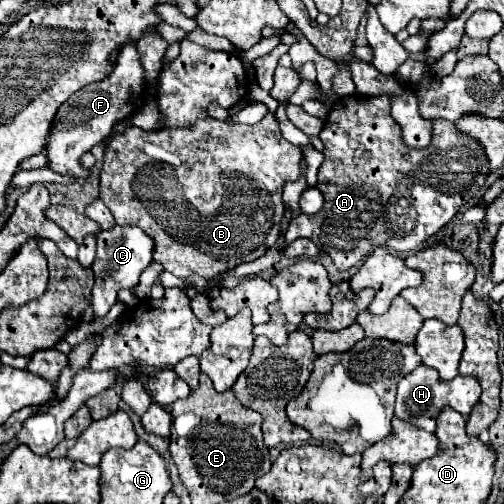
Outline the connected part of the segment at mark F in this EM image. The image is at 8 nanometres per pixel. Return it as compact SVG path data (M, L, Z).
M128 42L120 50L114 72L108 78L104 78L102 82L84 86L66 104L60 106L52 132L48 136L48 144L46 144L50 168L58 174L90 176L90 170L86 166L82 166L82 162L80 162L82 154L90 152L92 146L96 146L100 140L104 140L112 132L114 124L130 118L130 114L142 106L144 84L146 84L146 70L140 62L140 54L136 50L136 44Z

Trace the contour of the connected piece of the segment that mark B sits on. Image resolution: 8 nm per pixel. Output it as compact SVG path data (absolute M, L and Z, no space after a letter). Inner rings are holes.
M148 100L136 116L132 116L134 126L138 128L128 128L124 134L112 136L106 144L104 168L100 174L100 198L110 208L116 224L140 226L154 238L154 260L178 278L188 278L192 274L216 278L242 262L254 262L266 254L280 234L280 220L284 216L282 188L286 182L296 182L302 176L302 152L298 146L284 140L274 114L268 112L254 126L220 122L228 118L228 112L230 116L238 114L238 107L236 104L230 110L222 110L218 104L212 104L212 108L208 108L209 118L197 120L189 128L160 130L160 108L156 100ZM138 182L144 182L146 186L142 198L138 198Z

